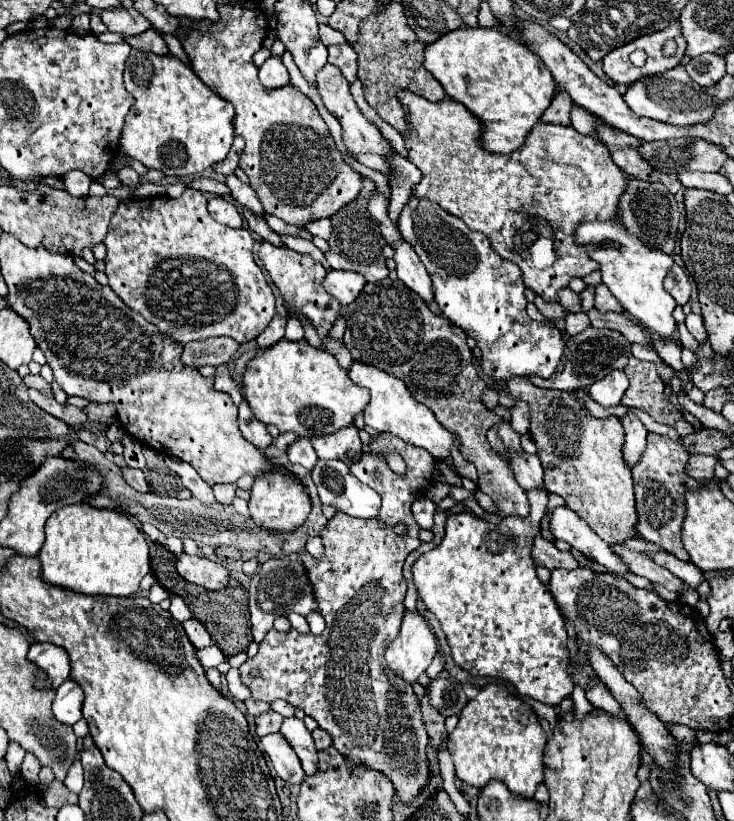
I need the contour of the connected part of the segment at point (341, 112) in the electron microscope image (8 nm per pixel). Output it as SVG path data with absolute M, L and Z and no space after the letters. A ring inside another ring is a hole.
M326 63L322 67L322 71L318 73L318 93L320 93L326 109L340 121L340 125L342 125L342 141L344 141L346 151L348 151L348 155L352 159L356 159L356 155L360 155L360 153L378 153L380 157L386 157L386 159L390 159L394 155L394 147L390 145L390 141L358 109L358 105L356 105L356 101L354 101L354 97L350 93L350 85L348 85L348 81L344 79L344 75L340 73L340 69L336 65Z

